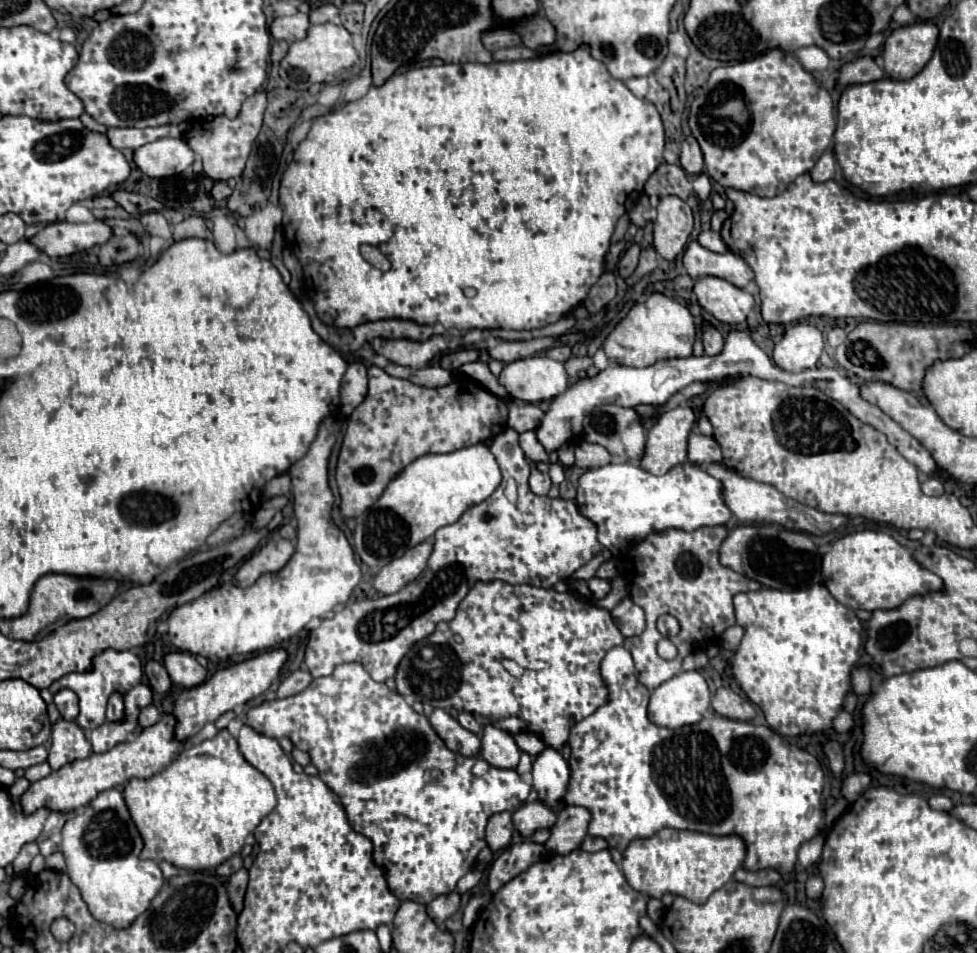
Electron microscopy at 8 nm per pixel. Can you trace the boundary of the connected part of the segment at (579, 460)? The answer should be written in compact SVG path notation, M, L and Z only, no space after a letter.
M579 442L575 448L575 466L587 470L587 468L599 468L609 464L613 458L611 454L599 446L599 444L591 444L591 442Z

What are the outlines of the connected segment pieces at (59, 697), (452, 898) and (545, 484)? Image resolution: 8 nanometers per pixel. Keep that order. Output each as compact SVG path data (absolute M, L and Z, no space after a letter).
M61 690L61 692L57 692L57 694L55 694L55 704L57 704L57 708L59 708L59 712L61 712L63 718L73 720L75 712L79 712L79 710L77 710L77 696L75 696L75 692L71 692L71 690Z
M457 892L445 894L427 904L427 914L429 914L429 918L433 918L433 922L437 922L437 926L441 926L451 914L457 912L459 902L461 902L461 896Z
M531 470L531 476L529 476L529 488L533 494L537 496L545 496L551 488L551 478L549 474L545 472L539 472L539 470Z

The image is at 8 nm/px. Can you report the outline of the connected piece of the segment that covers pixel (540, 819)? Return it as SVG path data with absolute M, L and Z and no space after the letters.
M533 800L523 804L517 812L513 812L513 824L523 836L531 836L539 828L553 828L557 814L549 810L543 802Z

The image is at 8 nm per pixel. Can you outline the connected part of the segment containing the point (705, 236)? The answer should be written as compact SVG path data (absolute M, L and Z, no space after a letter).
M713 230L701 232L701 234L697 236L697 242L699 242L703 248L711 250L711 252L725 252L725 250L727 250L727 248L725 248L725 242L721 240L721 236L719 236L717 232L713 232Z

